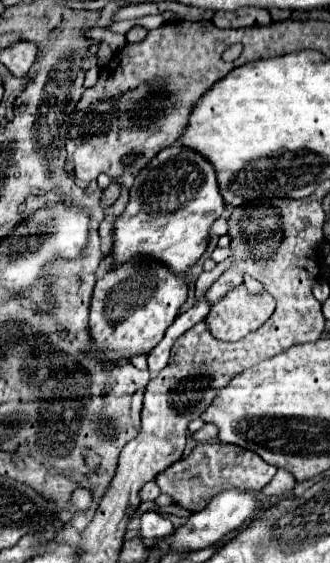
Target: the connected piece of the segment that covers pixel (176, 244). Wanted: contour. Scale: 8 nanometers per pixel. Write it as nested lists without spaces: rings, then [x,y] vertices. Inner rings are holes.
[[[179,143],[159,151],[155,159],[133,181],[125,213],[115,221],[113,265],[125,263],[135,255],[147,255],[165,263],[171,271],[183,273],[205,251],[209,225],[223,213],[225,201],[217,189],[217,173],[209,159]],[[129,227],[133,237],[129,237]]]

